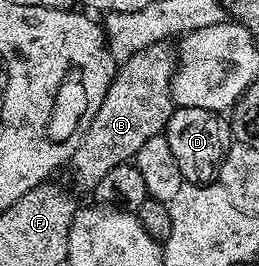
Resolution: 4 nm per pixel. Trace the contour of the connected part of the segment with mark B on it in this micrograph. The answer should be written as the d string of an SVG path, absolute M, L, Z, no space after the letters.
M160 43L137 51L116 68L109 91L97 115L83 130L79 145L71 155L69 169L75 172L79 185L87 191L94 190L105 175L118 165L128 164L141 151L149 139L160 136L166 130L173 111L177 108L171 100L173 76L173 49L170 44Z

